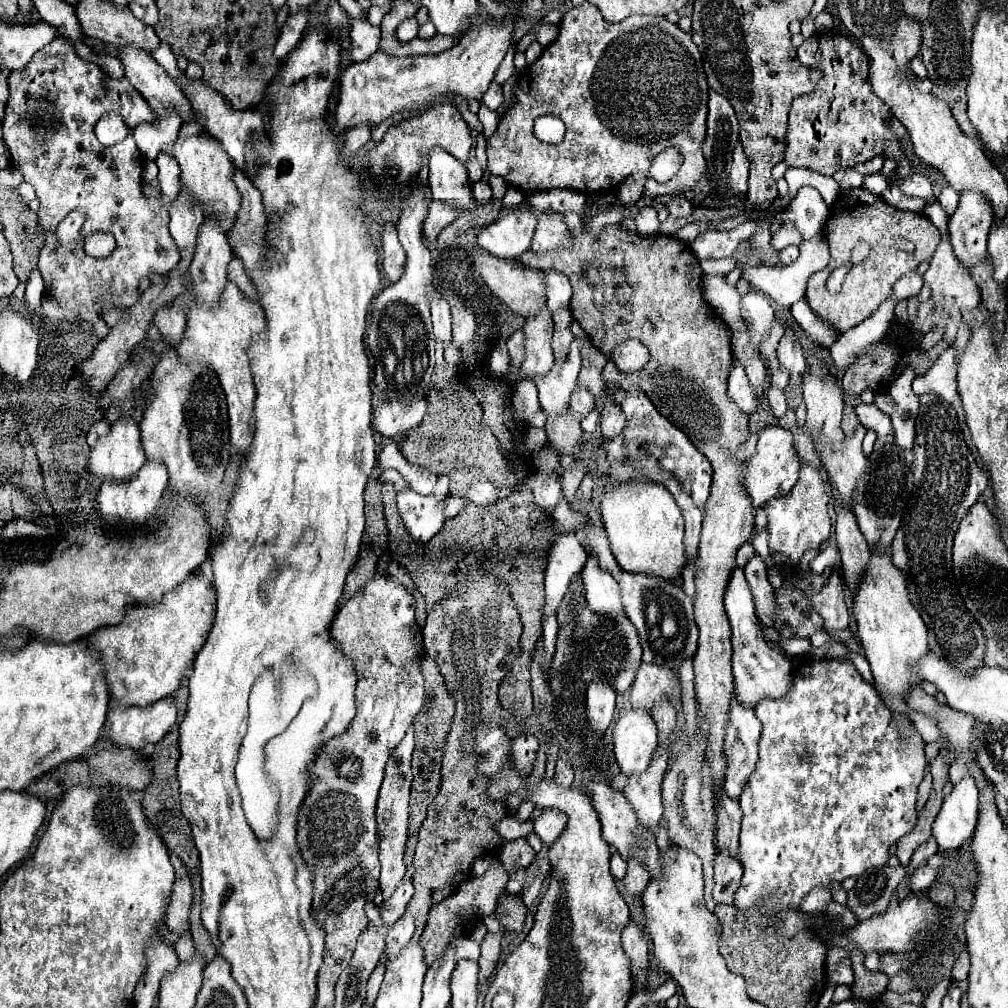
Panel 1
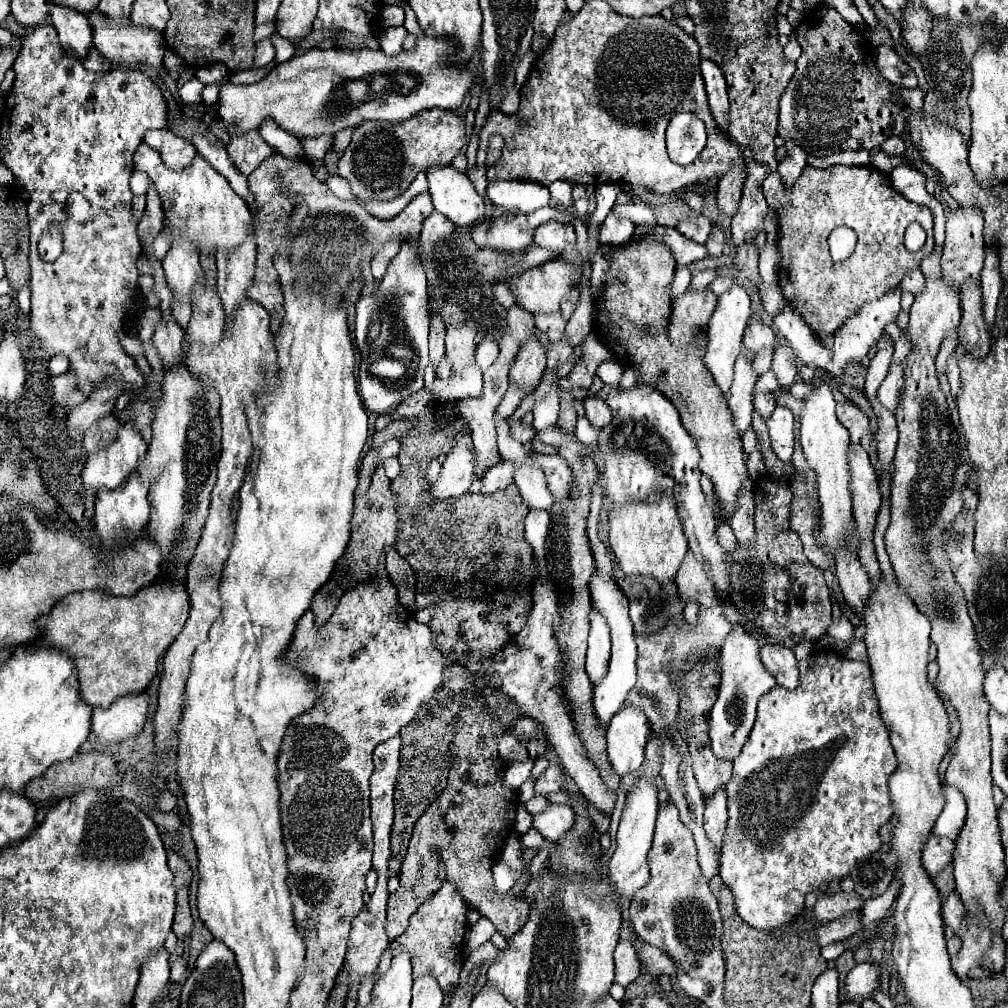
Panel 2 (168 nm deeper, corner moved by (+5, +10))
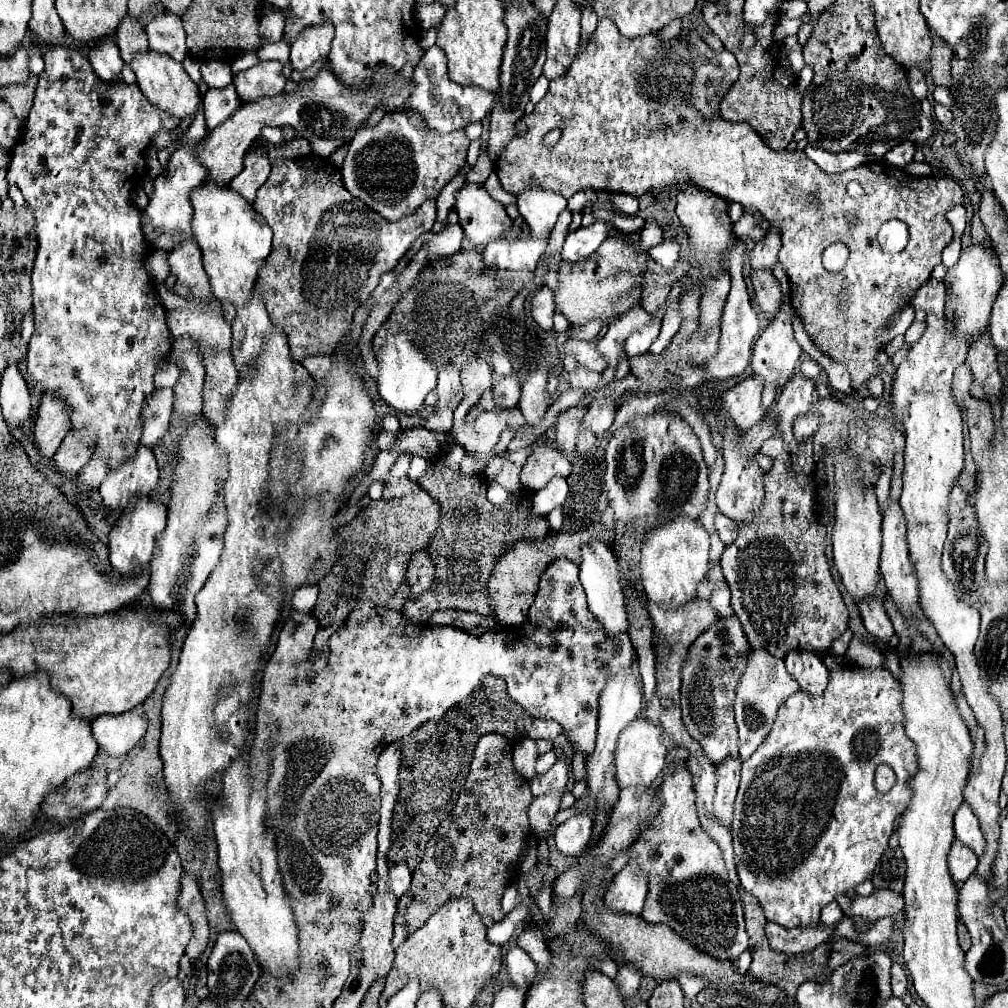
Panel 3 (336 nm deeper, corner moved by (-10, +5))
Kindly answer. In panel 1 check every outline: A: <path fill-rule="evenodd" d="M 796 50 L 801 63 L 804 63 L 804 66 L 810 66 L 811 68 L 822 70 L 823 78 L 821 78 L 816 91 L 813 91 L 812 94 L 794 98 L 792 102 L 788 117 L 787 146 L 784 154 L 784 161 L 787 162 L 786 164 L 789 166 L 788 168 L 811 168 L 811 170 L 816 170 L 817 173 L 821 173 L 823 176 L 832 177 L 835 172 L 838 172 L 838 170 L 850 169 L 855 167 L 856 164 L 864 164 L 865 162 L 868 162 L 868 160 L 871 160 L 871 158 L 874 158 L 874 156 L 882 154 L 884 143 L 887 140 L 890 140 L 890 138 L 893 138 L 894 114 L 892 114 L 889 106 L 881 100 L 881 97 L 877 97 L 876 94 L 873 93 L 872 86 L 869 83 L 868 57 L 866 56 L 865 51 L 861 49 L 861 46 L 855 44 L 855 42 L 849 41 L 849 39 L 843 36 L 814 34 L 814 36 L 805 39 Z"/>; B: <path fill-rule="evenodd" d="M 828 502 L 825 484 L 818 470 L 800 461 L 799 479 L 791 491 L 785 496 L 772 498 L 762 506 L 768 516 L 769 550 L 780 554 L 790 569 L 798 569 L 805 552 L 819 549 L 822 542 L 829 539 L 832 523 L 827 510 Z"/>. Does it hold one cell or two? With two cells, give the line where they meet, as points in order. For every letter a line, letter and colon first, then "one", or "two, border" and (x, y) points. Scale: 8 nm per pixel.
A: one
B: one

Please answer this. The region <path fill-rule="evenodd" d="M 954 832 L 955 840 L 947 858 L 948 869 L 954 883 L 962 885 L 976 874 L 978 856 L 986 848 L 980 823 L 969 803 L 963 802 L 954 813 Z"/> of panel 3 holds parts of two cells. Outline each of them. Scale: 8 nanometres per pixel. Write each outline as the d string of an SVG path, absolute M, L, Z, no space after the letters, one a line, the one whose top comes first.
M963 802L954 813L955 840L963 842L971 851L980 856L986 848L980 823L969 803Z
M954 840L949 851L948 869L951 878L957 885L964 884L971 875L976 874L978 855L963 842Z

